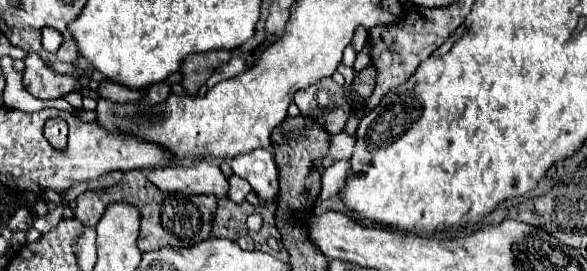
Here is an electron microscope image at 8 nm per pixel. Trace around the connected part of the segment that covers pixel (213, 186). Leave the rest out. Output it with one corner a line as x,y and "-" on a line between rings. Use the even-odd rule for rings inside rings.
201,160
197,166
167,166
153,168
147,176
163,192
185,194
211,194
227,198
229,182
217,164

